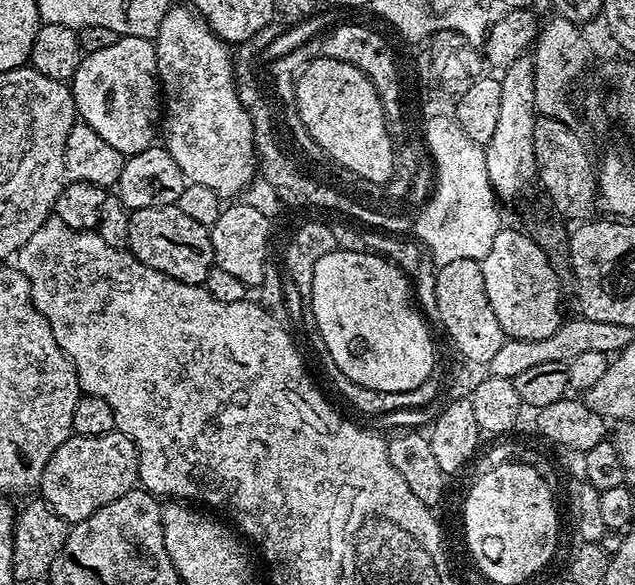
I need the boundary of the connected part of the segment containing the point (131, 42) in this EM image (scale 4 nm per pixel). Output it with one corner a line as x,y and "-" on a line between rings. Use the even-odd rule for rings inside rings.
116,36
108,45
92,53
90,50
81,59
69,86
82,124
93,127
109,147
130,155
145,151
156,140
161,89
155,72
155,47
148,38

